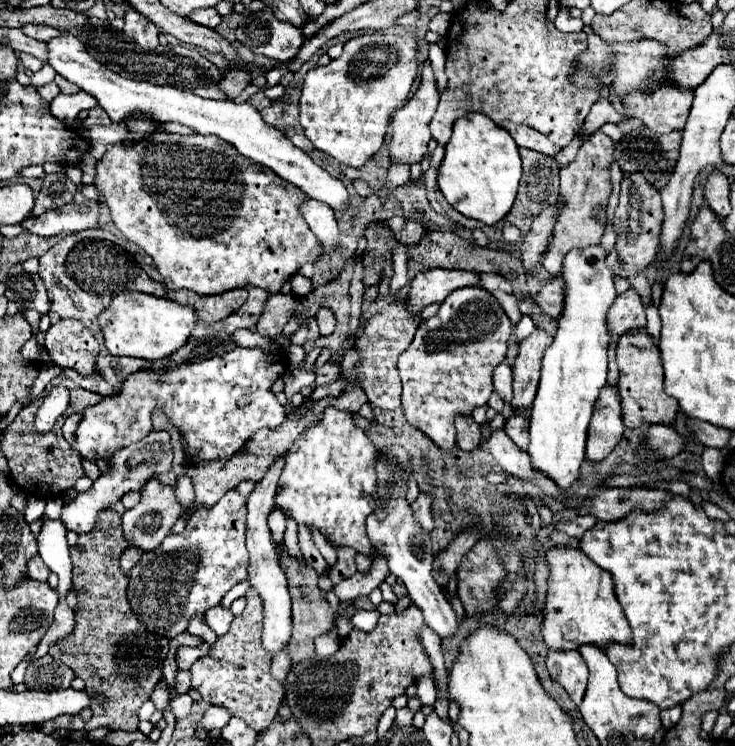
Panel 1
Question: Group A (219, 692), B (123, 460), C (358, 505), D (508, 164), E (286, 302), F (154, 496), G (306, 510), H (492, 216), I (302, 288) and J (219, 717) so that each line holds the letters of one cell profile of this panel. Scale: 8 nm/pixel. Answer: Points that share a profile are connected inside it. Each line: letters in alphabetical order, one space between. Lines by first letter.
A
B
C G
D H
E
F
I
J

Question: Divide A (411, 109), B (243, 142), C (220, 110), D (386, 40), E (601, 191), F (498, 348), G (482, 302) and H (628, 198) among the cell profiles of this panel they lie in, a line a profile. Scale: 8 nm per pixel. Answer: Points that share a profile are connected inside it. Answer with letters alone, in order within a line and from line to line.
A
B C
D
E
F G
H

